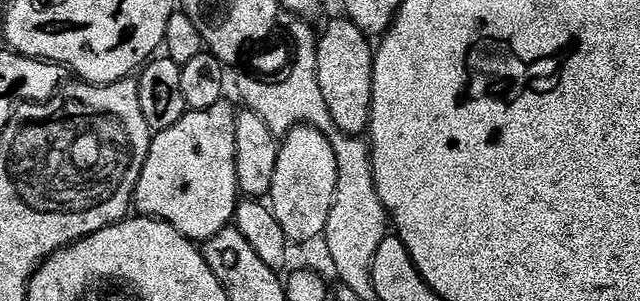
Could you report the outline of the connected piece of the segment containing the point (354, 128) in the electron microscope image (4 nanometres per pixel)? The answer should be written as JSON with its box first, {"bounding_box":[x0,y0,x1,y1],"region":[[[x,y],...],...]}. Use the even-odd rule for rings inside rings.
{"bounding_box":[317,17,375,136],"region":[[[345,17],[332,20],[322,33],[320,31],[317,40],[318,88],[324,97],[324,105],[328,105],[338,130],[345,135],[361,136],[370,126],[375,48],[368,36],[351,19]]]}

